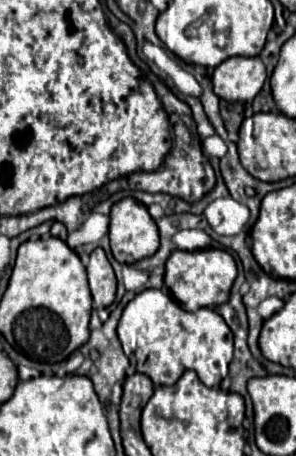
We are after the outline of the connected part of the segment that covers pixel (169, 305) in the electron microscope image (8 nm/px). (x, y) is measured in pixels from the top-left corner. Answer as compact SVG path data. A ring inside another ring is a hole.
M144 290L128 302L118 324L118 338L136 372L146 374L154 384L162 386L172 386L184 370L194 370L210 388L218 386L229 373L234 350L232 332L218 312L210 308L186 312L162 290Z

